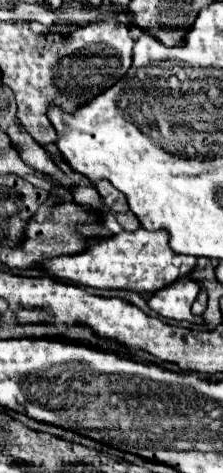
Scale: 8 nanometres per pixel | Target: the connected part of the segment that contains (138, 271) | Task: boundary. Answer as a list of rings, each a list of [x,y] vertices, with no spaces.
[[[139,228],[137,232],[119,232],[117,236],[91,242],[83,252],[75,256],[45,260],[45,262],[39,262],[39,266],[49,276],[71,280],[73,284],[81,284],[81,286],[91,286],[101,290],[157,292],[159,288],[189,276],[195,266],[195,258],[175,254],[169,248],[167,232],[163,230],[147,232],[145,228]]]

